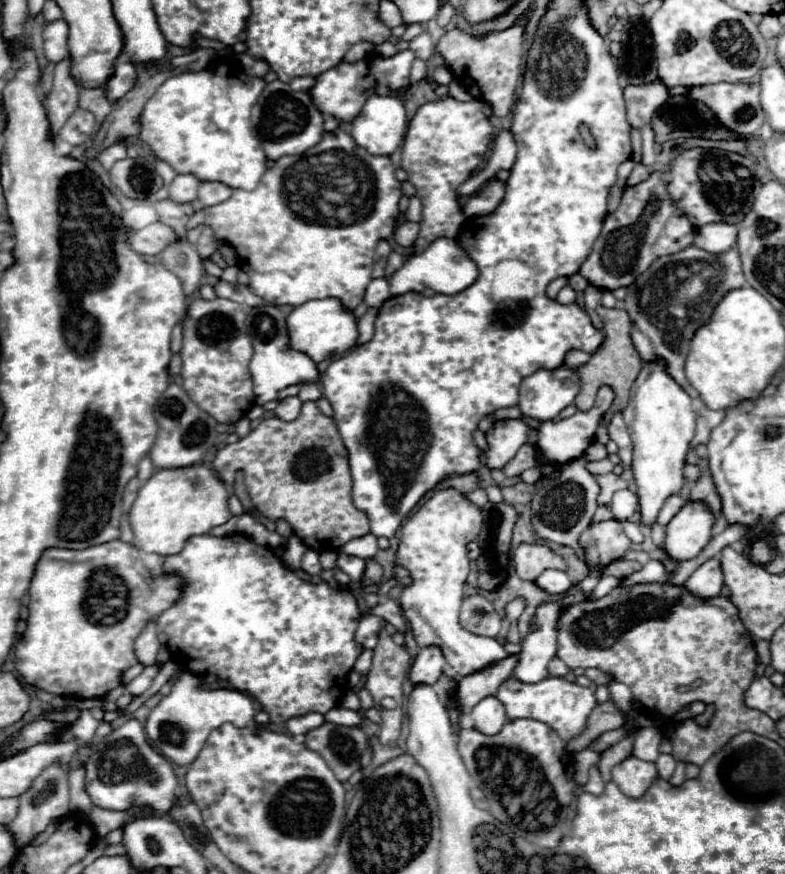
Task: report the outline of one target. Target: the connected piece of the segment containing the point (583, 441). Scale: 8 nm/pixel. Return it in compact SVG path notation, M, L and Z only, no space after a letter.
M603 385L603 387L599 389L599 393L597 393L595 405L593 405L589 411L577 411L573 417L563 419L563 421L557 421L557 423L555 423L555 421L545 421L545 423L541 423L537 445L539 445L539 449L543 451L545 459L551 461L551 463L563 465L563 463L569 463L569 461L573 461L573 459L577 459L577 457L583 457L583 455L585 455L585 449L591 445L591 441L593 441L593 437L595 437L595 431L597 431L597 427L599 427L601 417L607 413L607 409L611 407L613 399L615 399L613 389L607 387L607 385Z

